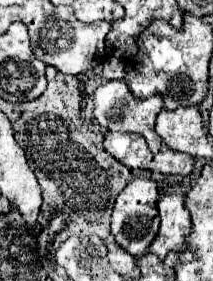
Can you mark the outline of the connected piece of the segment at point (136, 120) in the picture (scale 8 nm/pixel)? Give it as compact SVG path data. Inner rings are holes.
M110 80L106 84L100 84L96 90L94 90L94 116L98 120L98 124L102 128L108 128L112 132L120 130L120 132L136 132L136 134L142 134L148 142L148 148L152 152L158 152L160 146L162 146L162 140L160 136L156 134L154 130L154 122L156 122L156 116L158 112L164 108L164 100L162 100L162 94L156 94L148 100L140 100L136 98L124 80Z

